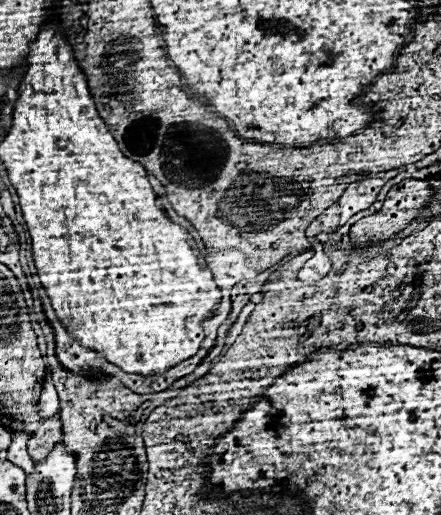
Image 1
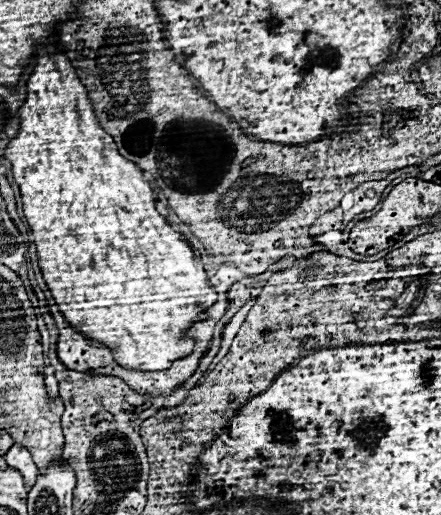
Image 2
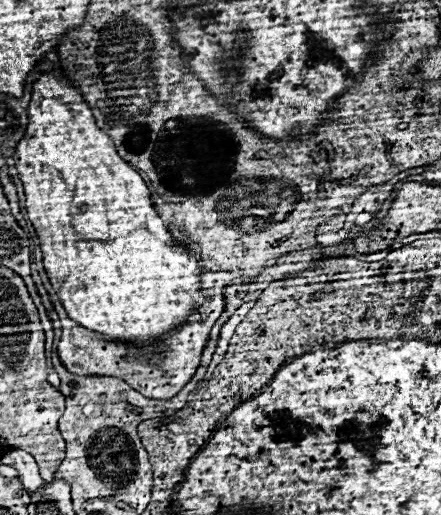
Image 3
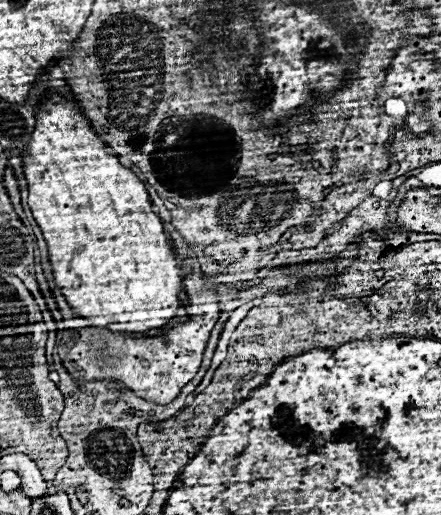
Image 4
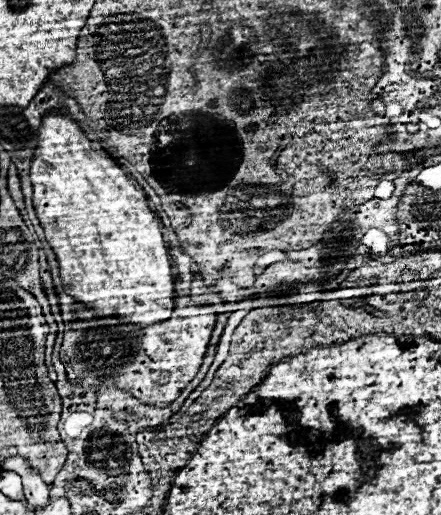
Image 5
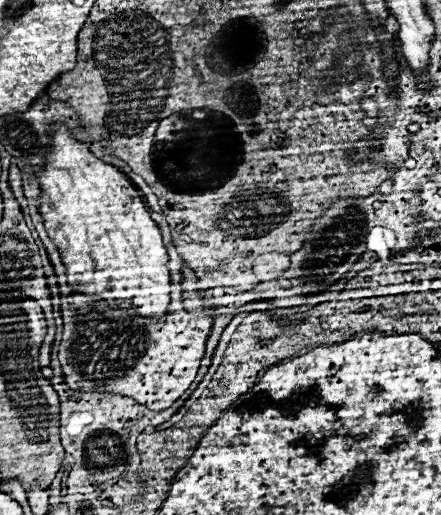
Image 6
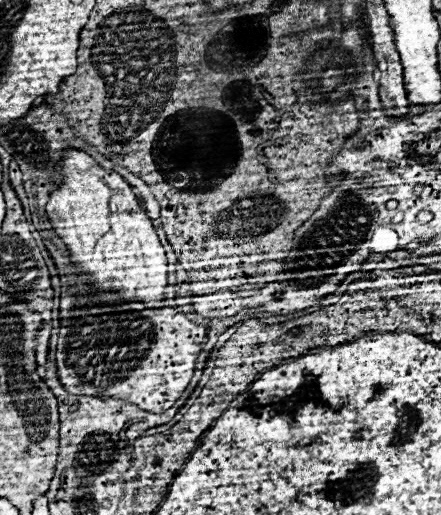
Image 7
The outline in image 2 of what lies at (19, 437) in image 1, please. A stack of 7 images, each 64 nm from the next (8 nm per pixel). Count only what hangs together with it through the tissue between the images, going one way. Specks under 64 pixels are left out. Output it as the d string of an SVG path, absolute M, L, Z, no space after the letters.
M14 444L6 454L4 454L4 460L8 466L16 468L18 472L22 472L24 480L28 486L32 486L36 482L36 476L38 476L38 468L30 456L30 452L26 448L22 448L20 444Z

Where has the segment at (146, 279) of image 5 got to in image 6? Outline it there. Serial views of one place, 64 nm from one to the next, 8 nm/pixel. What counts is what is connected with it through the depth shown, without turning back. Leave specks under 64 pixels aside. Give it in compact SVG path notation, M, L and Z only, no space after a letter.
M56 124L52 128L52 150L48 150L44 172L40 174L40 188L42 188L42 204L40 214L44 218L44 226L48 230L50 240L58 246L62 254L62 262L66 264L70 284L86 286L74 292L86 296L102 296L108 300L112 308L126 308L134 310L146 318L162 318L168 310L170 302L170 274L168 274L168 256L162 244L162 236L150 212L132 186L132 182L122 174L118 168L104 164L98 160L86 144L80 144L72 138L64 124Z

